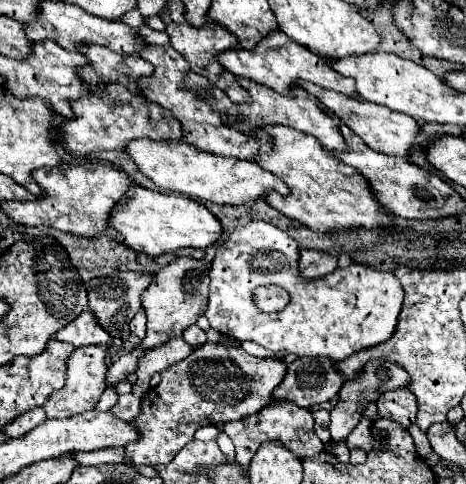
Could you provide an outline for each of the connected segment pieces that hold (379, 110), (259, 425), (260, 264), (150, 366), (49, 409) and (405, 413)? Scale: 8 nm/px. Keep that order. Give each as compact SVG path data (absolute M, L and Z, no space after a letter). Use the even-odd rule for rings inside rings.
M298 81L298 85L302 89L306 89L310 95L314 95L342 123L346 123L368 147L372 147L372 149L376 149L380 153L386 153L386 155L408 157L408 151L412 149L412 145L416 141L416 135L420 131L418 121L414 121L412 117L406 117L404 113L398 113L398 111L392 111L392 109L386 109L384 105L374 105L374 103L368 103L368 101L360 101L358 97L346 97L342 93L318 87L318 85L310 83L310 81Z
M272 401L264 409L244 417L242 421L228 421L226 425L222 425L222 429L232 439L234 447L236 447L236 461L242 467L248 467L250 457L254 457L256 449L266 441L280 441L286 449L290 449L300 459L316 455L324 449L324 443L314 433L314 415L312 415L312 411L304 409L304 407L298 407L292 401Z
M252 221L244 227L236 227L228 239L224 239L216 247L216 255L210 267L210 303L206 309L206 317L210 327L220 331L222 335L238 341L254 341L272 353L288 351L298 357L330 357L332 361L342 361L352 353L388 341L396 329L398 313L402 307L404 291L400 281L388 273L378 271L370 265L352 263L350 267L338 267L334 273L328 273L318 279L304 279L298 271L298 243L282 229L266 221ZM264 283L276 283L290 293L290 303L280 313L262 315L254 309L252 291Z
M182 337L170 339L158 347L148 349L148 357L142 357L138 363L138 383L134 387L134 395L142 397L150 387L148 381L154 373L162 373L162 369L166 371L172 363L180 361L182 357L188 357L196 347L188 345Z
M86 345L78 347L68 357L68 379L60 391L54 391L48 401L42 405L48 419L70 419L88 409L94 409L102 391L106 389L106 357L110 345Z
M410 389L404 391L390 391L384 393L378 399L378 411L380 417L398 421L404 427L410 427L416 421L416 413L418 413L418 401L414 397L414 393L410 393Z

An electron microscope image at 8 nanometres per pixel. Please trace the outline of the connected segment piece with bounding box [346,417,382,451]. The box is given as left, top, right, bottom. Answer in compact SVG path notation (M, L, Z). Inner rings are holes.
M362 417L360 423L356 425L356 429L346 437L348 447L350 447L350 449L354 449L354 447L364 447L364 449L368 449L368 451L378 451L378 449L382 449L380 443L376 443L376 441L372 439L370 427L372 427L372 419L370 419L370 417Z

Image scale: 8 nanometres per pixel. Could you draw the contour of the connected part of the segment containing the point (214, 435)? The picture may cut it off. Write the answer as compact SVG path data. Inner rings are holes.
M206 425L206 427L202 427L202 429L196 431L194 439L198 439L198 441L214 441L214 439L218 439L218 427Z

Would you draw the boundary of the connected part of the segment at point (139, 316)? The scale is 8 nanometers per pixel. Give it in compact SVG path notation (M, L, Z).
M140 309L138 313L136 313L136 317L130 321L130 329L132 329L132 333L134 335L138 335L140 339L146 335L146 313Z

